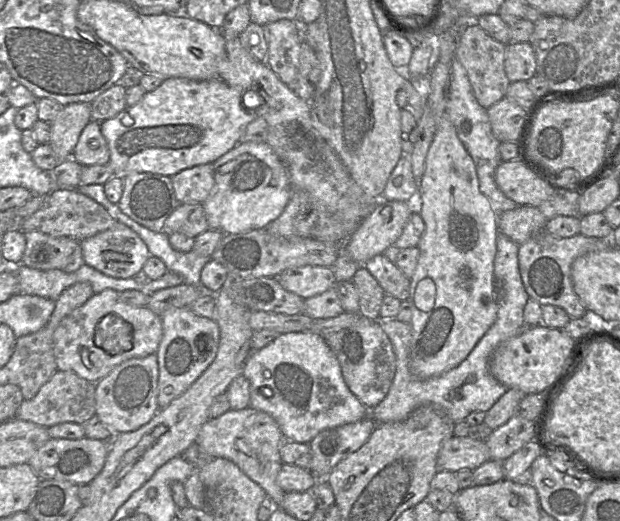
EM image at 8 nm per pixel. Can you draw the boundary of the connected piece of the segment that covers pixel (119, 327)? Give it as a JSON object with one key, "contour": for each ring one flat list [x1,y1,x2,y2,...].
{"contour":[[110,313,104,316,95,330,95,344,110,355,117,355,131,348,133,337,132,325]]}

